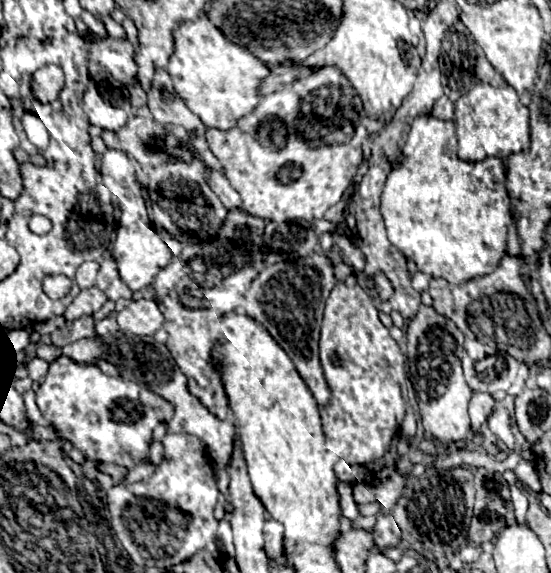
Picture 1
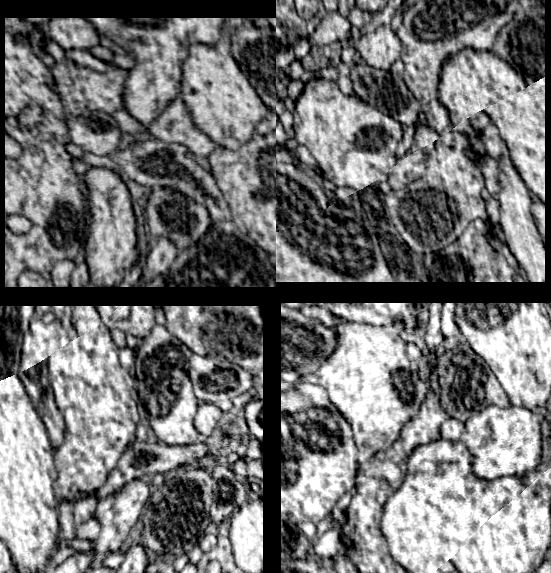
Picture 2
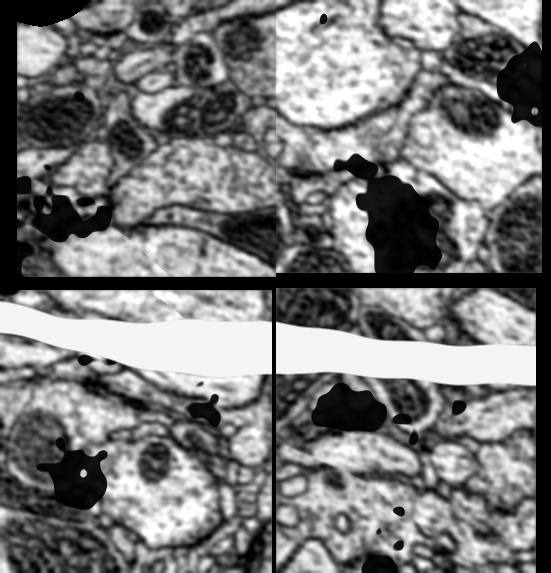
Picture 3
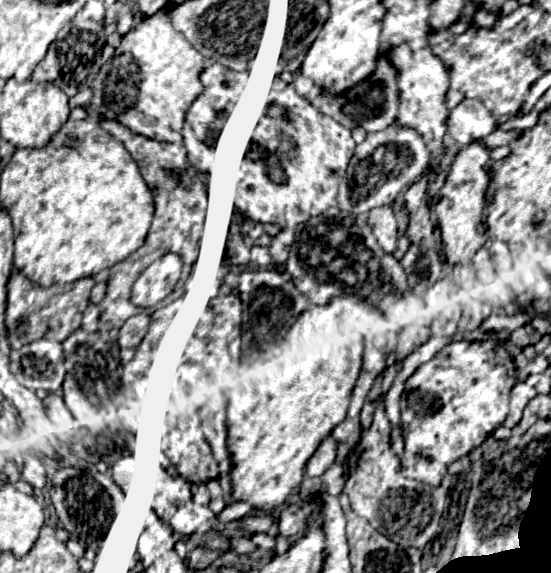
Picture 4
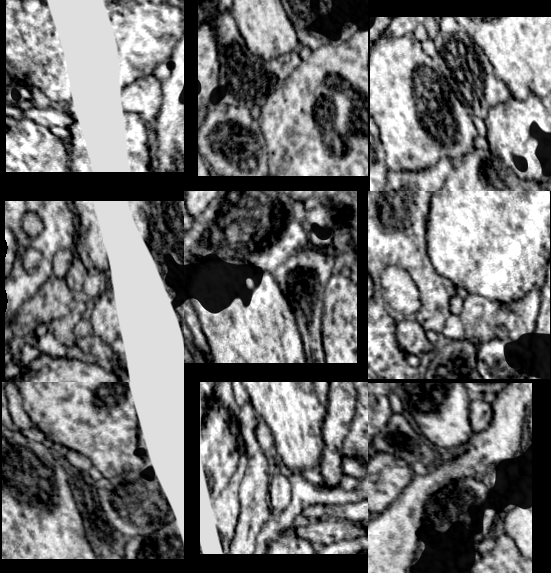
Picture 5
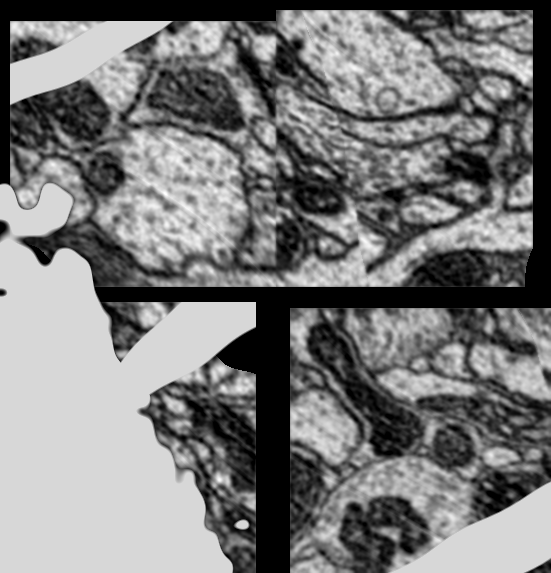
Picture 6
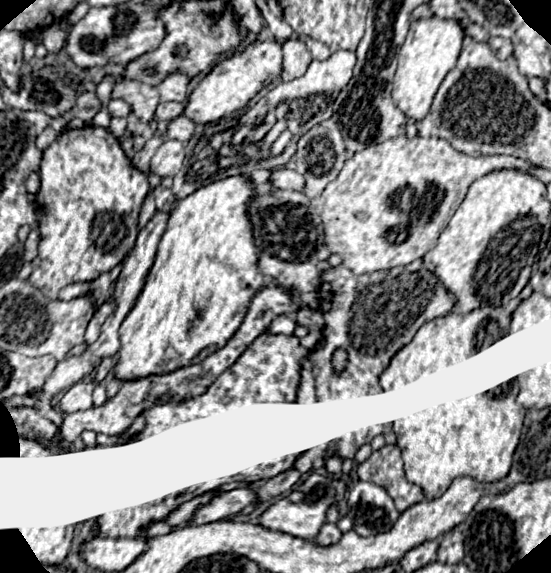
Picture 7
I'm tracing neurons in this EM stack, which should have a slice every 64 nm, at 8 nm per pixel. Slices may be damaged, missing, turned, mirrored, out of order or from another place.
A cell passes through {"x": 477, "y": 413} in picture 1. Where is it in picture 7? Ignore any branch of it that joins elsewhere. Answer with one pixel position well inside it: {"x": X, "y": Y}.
{"x": 329, "y": 534}

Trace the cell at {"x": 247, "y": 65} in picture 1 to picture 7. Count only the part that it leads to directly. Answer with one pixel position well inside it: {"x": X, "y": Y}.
{"x": 428, "y": 57}

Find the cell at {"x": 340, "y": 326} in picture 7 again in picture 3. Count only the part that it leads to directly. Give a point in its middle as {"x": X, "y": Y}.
{"x": 308, "y": 147}

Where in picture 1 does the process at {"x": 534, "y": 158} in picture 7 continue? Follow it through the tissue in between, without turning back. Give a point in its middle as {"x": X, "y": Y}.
{"x": 294, "y": 24}

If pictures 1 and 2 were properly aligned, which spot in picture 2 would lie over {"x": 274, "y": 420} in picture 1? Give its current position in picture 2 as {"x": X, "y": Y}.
{"x": 535, "y": 121}

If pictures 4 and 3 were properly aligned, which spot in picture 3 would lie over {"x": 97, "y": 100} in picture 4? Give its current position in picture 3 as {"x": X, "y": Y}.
{"x": 442, "y": 80}

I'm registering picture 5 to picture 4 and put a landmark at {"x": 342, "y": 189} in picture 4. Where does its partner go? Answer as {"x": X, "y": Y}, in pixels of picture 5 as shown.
{"x": 267, "y": 160}

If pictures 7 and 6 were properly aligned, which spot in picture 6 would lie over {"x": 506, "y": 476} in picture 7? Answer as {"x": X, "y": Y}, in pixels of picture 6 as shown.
{"x": 148, "y": 276}

